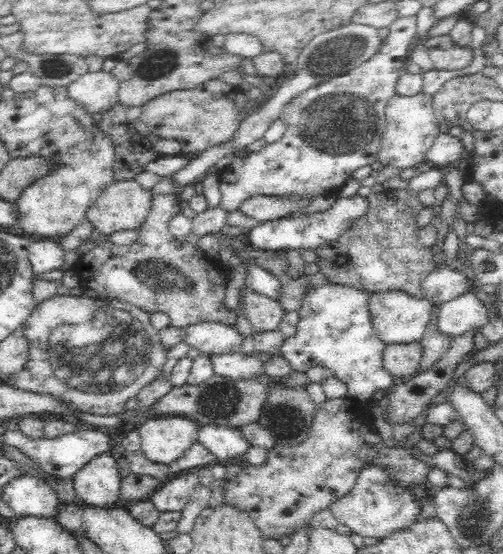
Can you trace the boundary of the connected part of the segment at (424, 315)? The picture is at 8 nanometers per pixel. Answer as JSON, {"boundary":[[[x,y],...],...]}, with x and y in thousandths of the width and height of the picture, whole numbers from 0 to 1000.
{"boundary":[[[805,525],[738,527],[734,538],[734,563],[744,601],[765,623],[835,619],[857,579],[861,560],[861,547],[841,538],[825,538]]]}

